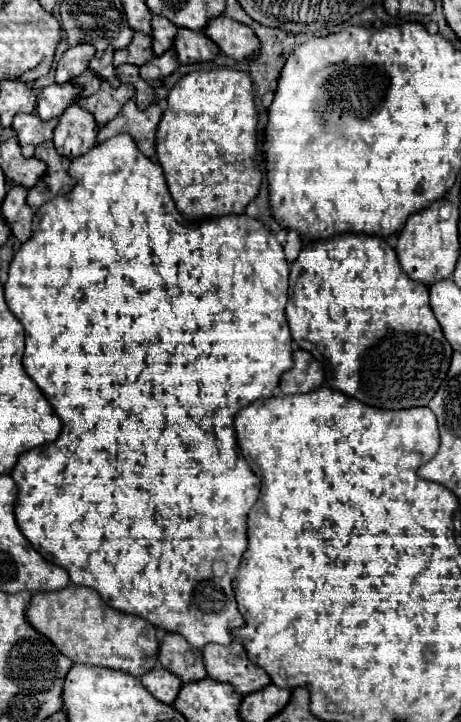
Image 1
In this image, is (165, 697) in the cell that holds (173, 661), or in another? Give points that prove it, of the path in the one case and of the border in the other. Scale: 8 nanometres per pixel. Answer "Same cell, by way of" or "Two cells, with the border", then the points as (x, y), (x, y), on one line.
Two cells, with the border (159, 665), (168, 669), (168, 671), (171, 671), (172, 673), (178, 675), (178, 677), (180, 677), (180, 679), (182, 680), (183, 684)

